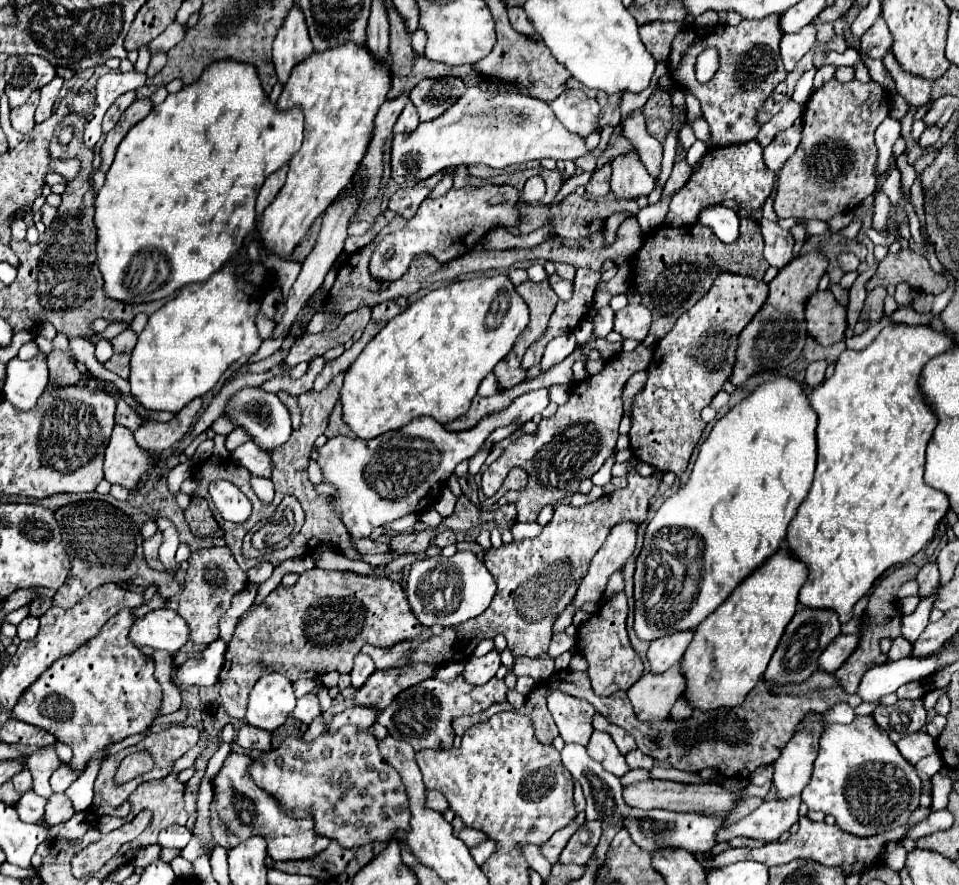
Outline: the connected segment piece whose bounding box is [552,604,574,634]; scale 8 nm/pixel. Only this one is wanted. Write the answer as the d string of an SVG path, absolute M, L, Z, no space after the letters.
M572 604L562 612L562 616L554 622L554 626L552 626L552 630L554 630L554 634L560 634L560 632L564 632L570 624L572 624L572 616L574 616L574 608L572 608Z

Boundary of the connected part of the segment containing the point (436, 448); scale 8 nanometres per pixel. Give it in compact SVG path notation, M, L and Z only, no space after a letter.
M532 390L518 396L506 410L490 414L490 418L482 418L478 426L458 434L446 430L432 418L416 418L402 430L390 430L390 434L382 434L372 440L348 436L330 438L318 448L320 456L316 460L324 482L336 488L330 506L354 538L368 538L374 528L432 506L454 468L462 460L472 458L492 430L510 424L524 424L540 414L546 404L546 390Z

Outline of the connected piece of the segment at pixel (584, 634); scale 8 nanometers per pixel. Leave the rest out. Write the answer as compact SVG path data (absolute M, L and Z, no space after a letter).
M616 594L610 604L600 606L592 618L578 628L578 650L588 660L588 676L596 694L614 694L618 690L628 690L642 674L644 664L634 652L626 634L626 594Z

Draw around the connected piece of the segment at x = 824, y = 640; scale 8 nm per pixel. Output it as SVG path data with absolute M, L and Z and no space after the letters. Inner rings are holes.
M800 606L786 626L776 652L772 654L772 660L768 664L768 670L764 672L764 678L776 684L788 684L788 682L802 682L806 680L812 672L818 670L818 656L822 650L840 634L840 622L838 614L834 610L814 610Z

